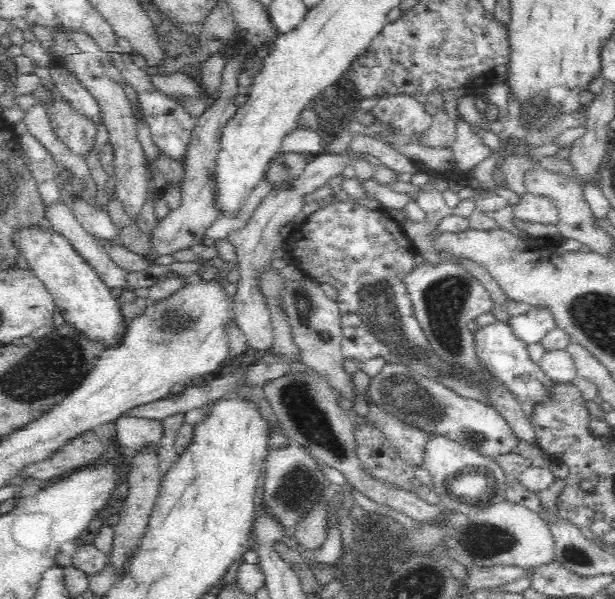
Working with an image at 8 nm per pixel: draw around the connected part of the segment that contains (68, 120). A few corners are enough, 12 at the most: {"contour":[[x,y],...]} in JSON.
{"contour":[[64,99],[54,102],[51,126],[76,155],[88,154],[97,127]]}

